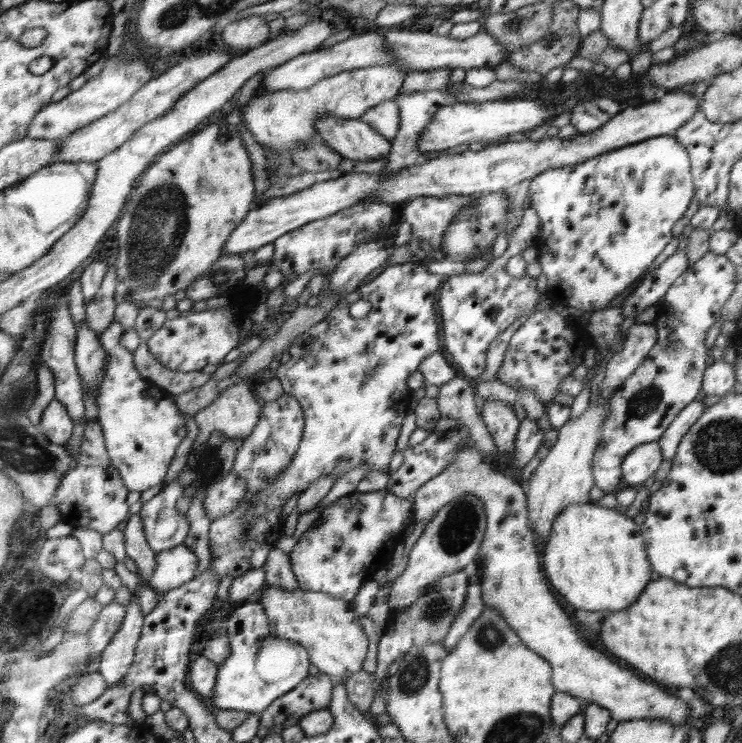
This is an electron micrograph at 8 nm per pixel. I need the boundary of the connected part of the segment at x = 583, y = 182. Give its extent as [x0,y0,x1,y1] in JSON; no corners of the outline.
[530,135,694,312]

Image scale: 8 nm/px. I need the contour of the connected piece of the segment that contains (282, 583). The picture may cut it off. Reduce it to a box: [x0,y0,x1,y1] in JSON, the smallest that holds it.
[264,546,300,591]

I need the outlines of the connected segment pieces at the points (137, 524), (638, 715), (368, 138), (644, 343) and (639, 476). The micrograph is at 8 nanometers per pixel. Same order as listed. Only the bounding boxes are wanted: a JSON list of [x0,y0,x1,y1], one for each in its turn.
[[124,514,158,587],[412,440,690,724],[314,115,391,162],[598,322,657,394],[622,441,664,487]]

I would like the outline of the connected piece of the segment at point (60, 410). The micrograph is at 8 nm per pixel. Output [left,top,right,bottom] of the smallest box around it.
[41,400,75,445]

